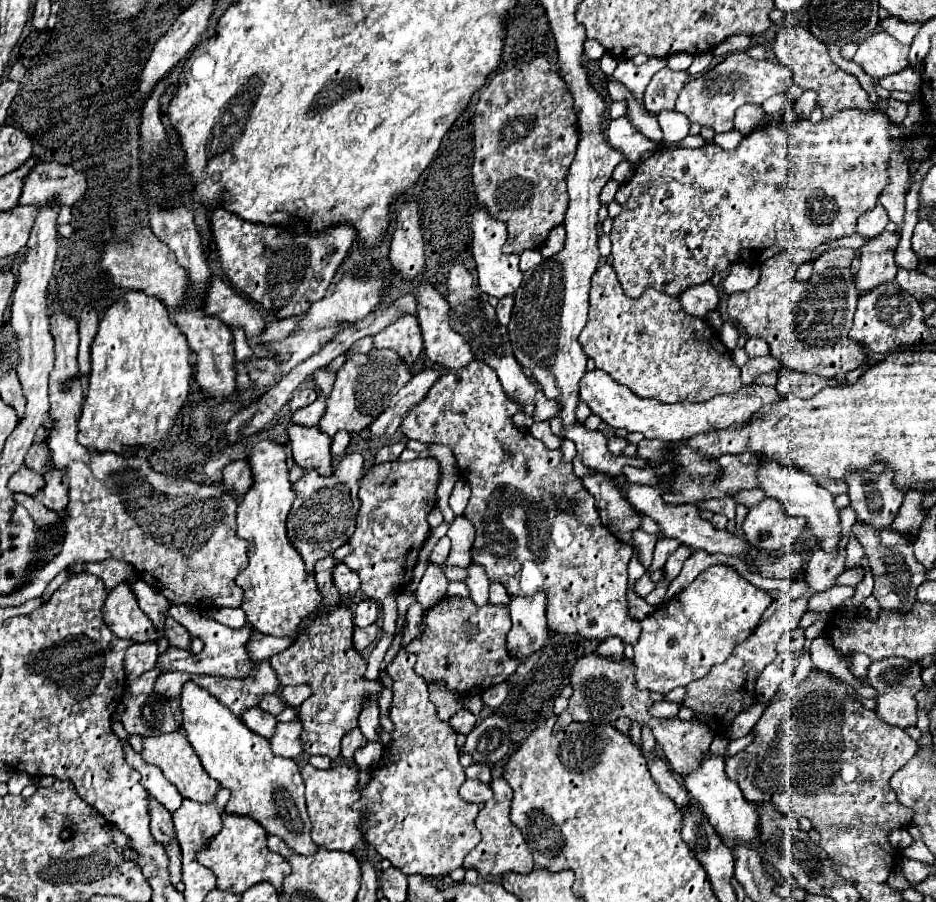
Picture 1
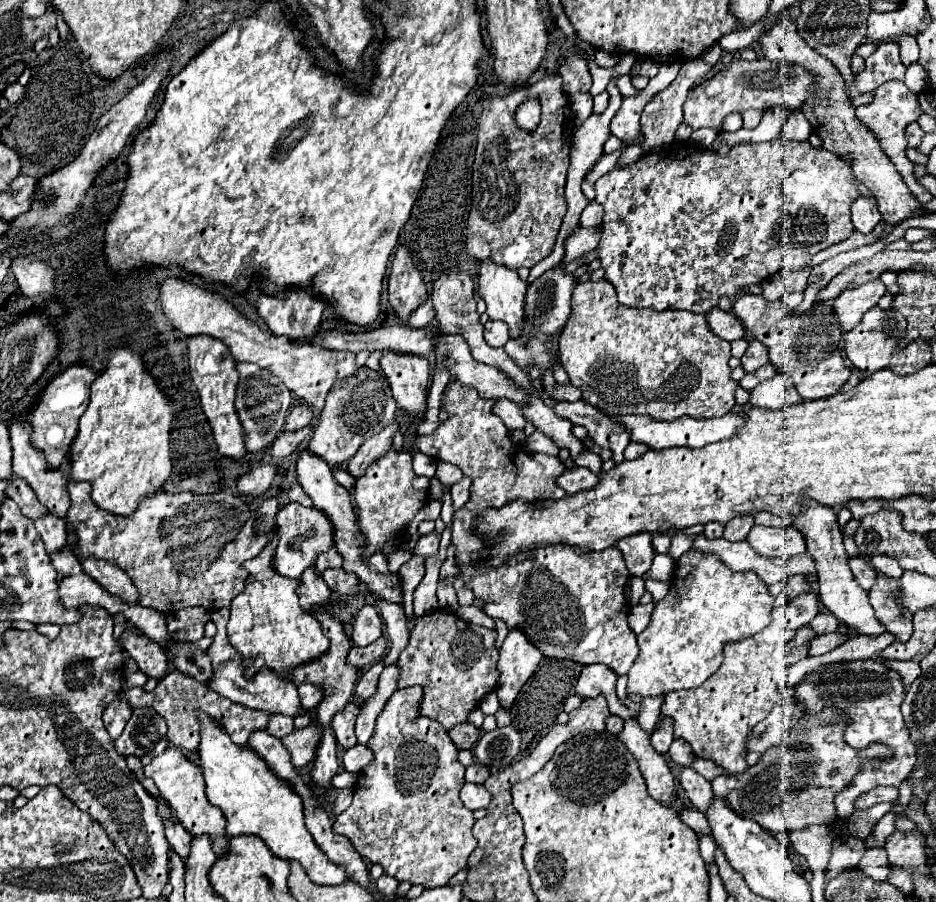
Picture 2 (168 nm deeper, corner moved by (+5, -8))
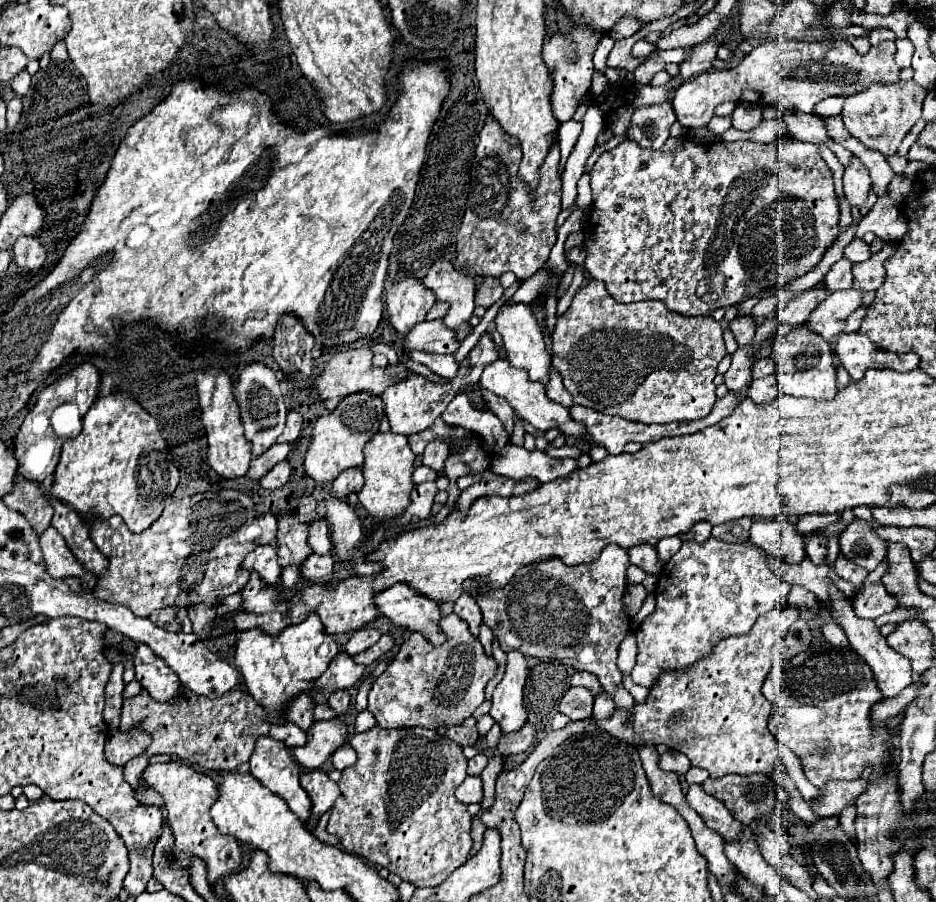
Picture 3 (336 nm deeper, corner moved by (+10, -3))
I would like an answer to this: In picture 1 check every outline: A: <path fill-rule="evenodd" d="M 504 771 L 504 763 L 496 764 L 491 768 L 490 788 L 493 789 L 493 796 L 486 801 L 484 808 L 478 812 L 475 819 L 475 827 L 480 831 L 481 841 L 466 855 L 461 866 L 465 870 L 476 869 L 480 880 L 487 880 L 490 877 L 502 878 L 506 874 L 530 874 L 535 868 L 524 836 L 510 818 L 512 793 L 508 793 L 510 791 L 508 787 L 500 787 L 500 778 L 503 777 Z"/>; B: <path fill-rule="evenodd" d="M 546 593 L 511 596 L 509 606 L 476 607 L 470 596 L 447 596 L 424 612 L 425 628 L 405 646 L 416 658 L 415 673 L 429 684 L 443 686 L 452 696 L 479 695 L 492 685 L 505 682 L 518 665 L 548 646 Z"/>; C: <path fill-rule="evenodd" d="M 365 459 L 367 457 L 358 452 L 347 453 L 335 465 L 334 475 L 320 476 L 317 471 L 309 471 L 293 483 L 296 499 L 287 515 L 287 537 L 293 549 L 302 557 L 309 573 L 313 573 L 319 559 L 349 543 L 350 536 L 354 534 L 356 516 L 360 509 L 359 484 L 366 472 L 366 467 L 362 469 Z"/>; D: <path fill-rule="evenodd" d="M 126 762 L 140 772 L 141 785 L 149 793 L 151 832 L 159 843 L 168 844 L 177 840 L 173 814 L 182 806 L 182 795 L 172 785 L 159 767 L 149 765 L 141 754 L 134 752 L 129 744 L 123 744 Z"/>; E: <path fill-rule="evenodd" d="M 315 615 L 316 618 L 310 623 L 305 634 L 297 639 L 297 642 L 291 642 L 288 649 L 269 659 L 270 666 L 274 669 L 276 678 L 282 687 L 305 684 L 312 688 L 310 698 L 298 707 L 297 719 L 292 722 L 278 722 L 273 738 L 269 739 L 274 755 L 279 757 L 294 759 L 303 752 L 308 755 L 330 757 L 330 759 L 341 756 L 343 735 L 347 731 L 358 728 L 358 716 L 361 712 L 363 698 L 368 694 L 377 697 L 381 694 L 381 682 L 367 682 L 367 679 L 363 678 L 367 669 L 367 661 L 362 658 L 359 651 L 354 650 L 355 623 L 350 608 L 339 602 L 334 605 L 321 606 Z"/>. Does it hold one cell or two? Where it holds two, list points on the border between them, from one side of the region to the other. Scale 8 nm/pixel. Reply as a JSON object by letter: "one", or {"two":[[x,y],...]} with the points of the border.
{"A":"one","B":{"two":[[508,607],[510,627],[505,636],[505,646],[509,654],[520,663]]},"C":"one","D":{"two":[[149,796],[153,796],[172,814]]},"E":{"two":[[297,717],[302,725],[300,742],[303,751]]}}

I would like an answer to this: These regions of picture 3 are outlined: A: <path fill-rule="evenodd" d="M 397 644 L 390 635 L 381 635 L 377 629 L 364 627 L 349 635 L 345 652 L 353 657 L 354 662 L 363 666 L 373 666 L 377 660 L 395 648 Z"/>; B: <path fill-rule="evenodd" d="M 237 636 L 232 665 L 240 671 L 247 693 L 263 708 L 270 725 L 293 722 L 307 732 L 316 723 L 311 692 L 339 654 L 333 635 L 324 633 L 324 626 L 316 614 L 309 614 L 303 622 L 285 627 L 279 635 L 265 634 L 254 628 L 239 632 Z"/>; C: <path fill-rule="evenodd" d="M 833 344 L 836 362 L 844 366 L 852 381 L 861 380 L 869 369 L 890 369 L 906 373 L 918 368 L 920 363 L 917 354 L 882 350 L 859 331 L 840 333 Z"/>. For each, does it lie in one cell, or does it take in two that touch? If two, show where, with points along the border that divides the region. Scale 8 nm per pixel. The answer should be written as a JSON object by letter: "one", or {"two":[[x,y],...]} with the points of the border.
{"A":{"two":[[381,635],[372,645],[352,656]]},"B":{"two":[[310,692],[299,693],[287,705],[282,715],[285,720]]},"C":"one"}

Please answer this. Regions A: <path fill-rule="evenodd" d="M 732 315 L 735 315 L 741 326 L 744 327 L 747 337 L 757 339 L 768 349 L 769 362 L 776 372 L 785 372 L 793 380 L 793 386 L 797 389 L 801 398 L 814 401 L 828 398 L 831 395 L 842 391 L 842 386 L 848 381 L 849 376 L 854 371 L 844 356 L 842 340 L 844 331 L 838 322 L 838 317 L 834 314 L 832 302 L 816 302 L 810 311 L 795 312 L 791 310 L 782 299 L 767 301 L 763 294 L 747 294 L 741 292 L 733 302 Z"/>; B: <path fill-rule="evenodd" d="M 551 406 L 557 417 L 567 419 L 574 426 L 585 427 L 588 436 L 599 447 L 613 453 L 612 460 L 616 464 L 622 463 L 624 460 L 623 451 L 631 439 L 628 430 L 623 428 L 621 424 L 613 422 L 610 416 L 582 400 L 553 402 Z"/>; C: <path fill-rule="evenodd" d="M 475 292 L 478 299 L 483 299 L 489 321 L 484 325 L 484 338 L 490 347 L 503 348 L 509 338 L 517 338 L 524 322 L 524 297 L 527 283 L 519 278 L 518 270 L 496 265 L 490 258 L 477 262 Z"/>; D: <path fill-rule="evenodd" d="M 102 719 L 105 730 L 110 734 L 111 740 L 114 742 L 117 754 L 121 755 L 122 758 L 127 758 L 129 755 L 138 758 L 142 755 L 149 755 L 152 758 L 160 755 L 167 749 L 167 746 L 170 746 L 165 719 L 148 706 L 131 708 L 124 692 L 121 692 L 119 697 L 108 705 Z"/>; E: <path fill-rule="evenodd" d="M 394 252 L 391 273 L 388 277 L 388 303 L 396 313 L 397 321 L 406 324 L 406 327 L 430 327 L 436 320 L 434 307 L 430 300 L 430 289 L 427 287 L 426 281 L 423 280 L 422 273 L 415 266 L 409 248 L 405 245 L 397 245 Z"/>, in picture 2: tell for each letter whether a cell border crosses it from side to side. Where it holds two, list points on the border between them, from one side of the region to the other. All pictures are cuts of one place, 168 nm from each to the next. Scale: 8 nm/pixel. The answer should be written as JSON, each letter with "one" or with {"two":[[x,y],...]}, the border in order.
{"A":"one","B":"one","C":{"two":[[489,319],[502,320],[507,325],[510,337]]},"D":{"two":[[132,708],[130,717],[114,742]]},"E":{"two":[[429,300],[420,304],[408,316],[406,323]]}}

